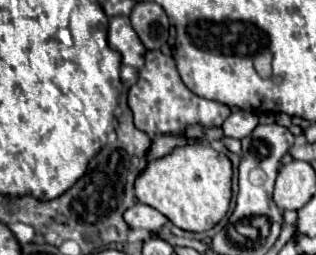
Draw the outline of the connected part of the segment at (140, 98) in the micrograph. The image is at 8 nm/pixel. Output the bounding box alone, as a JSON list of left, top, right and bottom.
[128,51,230,135]

